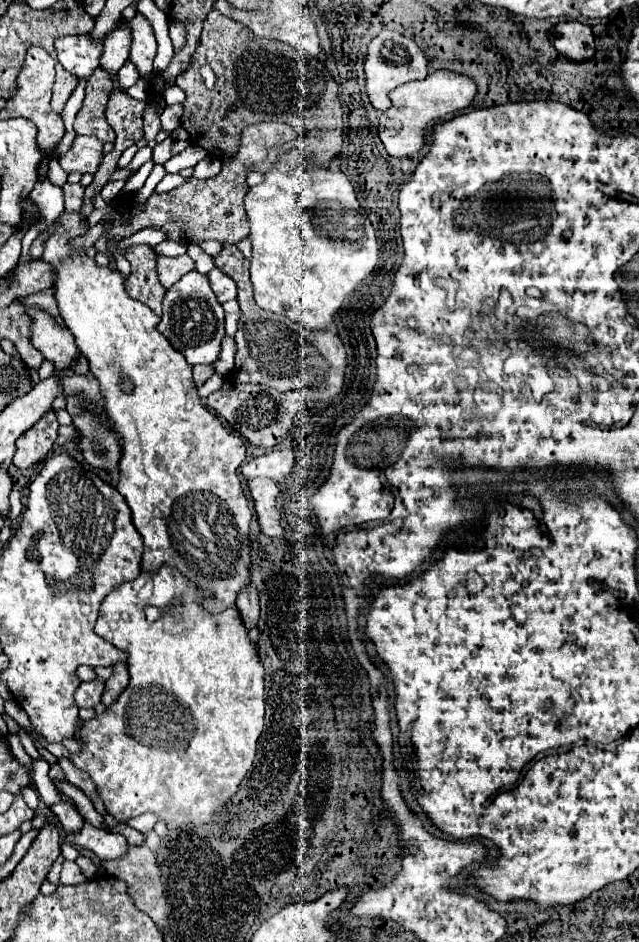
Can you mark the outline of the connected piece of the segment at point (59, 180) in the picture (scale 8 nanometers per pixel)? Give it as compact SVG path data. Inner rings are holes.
M53 159L49 164L47 176L53 184L62 186L67 182L68 174L61 168L58 160Z

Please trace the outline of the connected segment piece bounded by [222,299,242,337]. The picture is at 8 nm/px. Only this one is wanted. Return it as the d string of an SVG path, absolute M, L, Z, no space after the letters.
M232 299L232 301L226 301L224 305L224 311L226 311L226 335L228 337L234 337L234 333L236 333L236 323L238 323L238 319L240 319L240 305L238 305L238 301L236 299Z

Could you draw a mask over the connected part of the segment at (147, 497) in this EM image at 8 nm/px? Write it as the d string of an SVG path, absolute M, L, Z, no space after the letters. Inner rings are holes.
M62 213L56 223L60 223L60 227L46 241L42 261L56 267L58 309L66 327L76 337L78 349L86 353L90 361L90 371L100 383L104 413L114 423L112 431L122 441L118 491L132 509L134 527L144 541L142 571L156 573L162 565L178 569L190 583L198 585L198 589L212 593L202 599L202 607L208 613L218 615L228 607L236 607L238 595L250 583L252 541L248 533L252 507L238 477L238 469L246 459L246 445L200 403L198 389L192 381L192 365L188 365L184 355L178 353L162 333L158 333L156 325L160 317L140 301L126 295L124 277L118 271L96 267L94 259L68 247L70 239L88 231L86 219L78 217L78 213ZM124 379L132 383L128 393L122 389Z

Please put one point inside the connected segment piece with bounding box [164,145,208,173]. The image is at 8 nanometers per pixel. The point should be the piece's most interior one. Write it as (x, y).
(192, 154)

